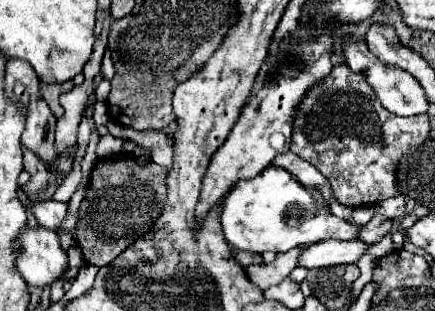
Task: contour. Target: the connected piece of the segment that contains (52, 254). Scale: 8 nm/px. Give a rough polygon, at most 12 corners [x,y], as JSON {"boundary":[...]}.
{"boundary":[[28,228],[16,264],[36,288],[68,270],[54,230]]}

